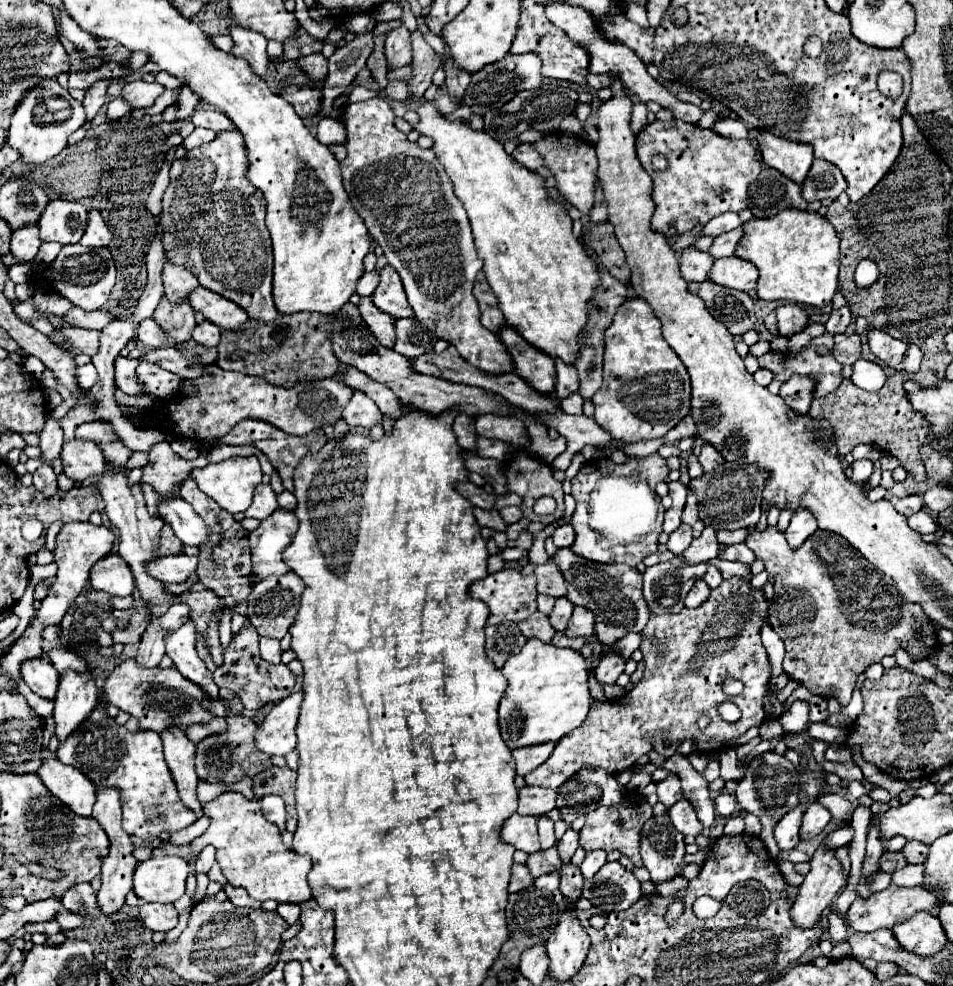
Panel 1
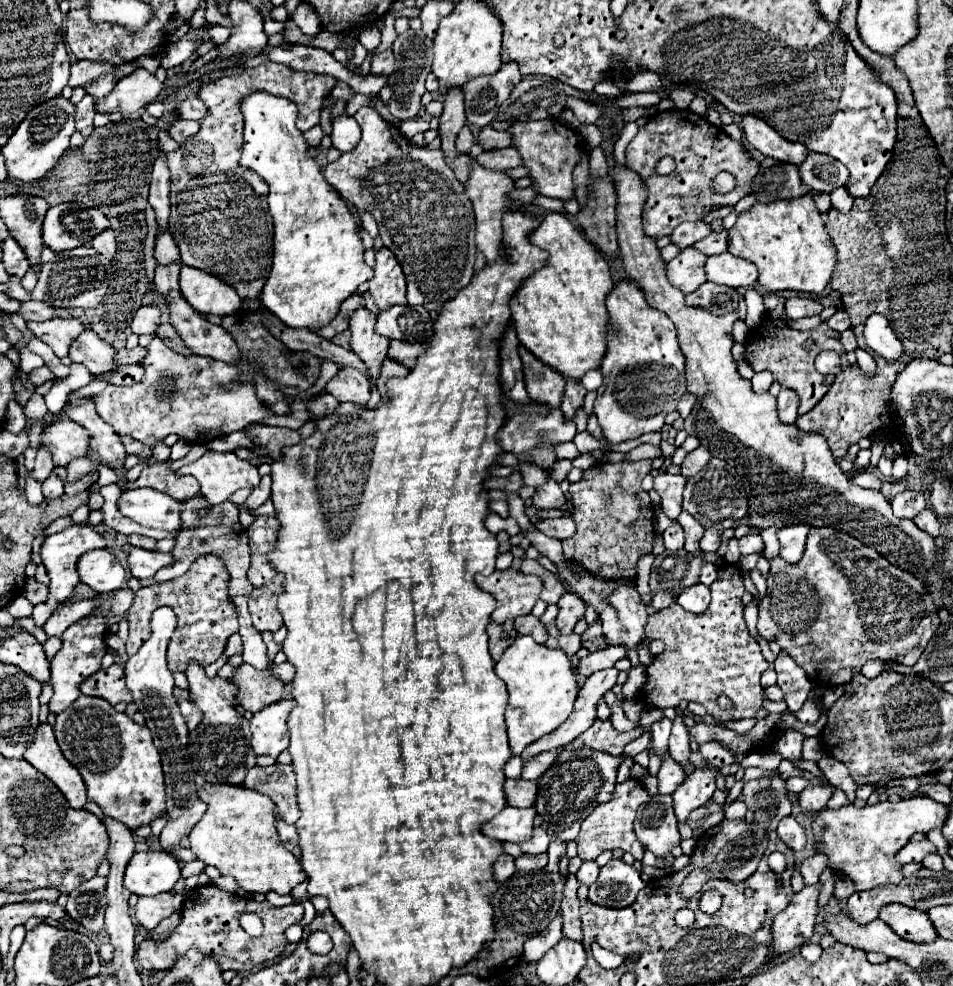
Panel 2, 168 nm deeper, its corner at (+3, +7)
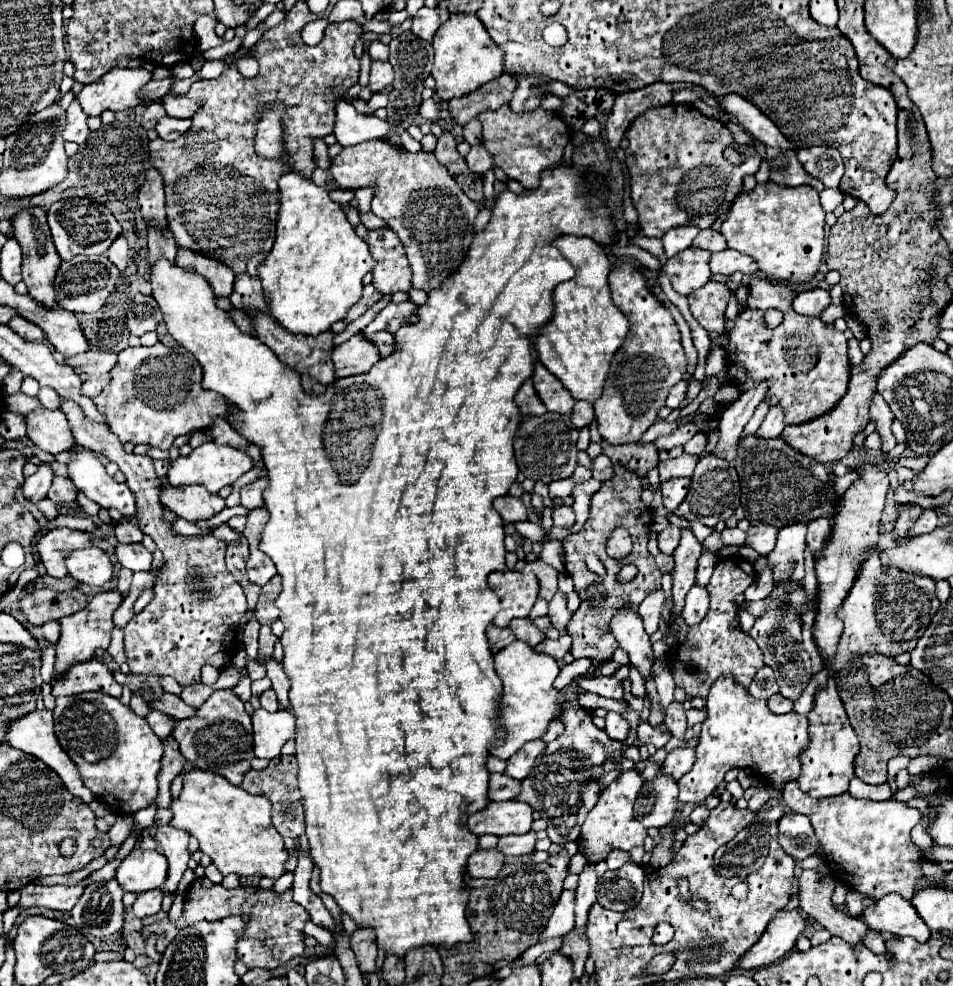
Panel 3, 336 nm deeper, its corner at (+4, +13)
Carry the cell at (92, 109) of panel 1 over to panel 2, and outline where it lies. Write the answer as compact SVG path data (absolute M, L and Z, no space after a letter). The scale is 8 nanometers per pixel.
M85 96L79 104L75 104L75 128L85 138L93 132L93 116L95 116L95 100L93 96Z

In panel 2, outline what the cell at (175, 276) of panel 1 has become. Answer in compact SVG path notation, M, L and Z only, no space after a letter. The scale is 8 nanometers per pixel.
M157 228L157 232L155 232L155 258L159 264L171 264L171 262L181 260L179 248L177 248L169 228L165 228L165 230Z

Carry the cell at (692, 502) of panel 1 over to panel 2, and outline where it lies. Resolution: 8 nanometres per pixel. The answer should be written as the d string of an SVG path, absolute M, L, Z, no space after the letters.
M681 512L679 518L677 518L677 522L685 530L685 548L687 548L687 552L701 552L699 540L703 538L705 528L691 514L687 514L687 512Z

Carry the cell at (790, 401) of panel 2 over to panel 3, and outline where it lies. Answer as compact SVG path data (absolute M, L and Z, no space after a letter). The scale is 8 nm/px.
M770 406L770 410L768 410L768 414L766 414L766 418L764 418L764 422L762 422L762 426L758 428L758 436L762 436L762 438L776 438L776 436L780 436L782 434L782 430L784 430L784 412L782 412L782 406Z

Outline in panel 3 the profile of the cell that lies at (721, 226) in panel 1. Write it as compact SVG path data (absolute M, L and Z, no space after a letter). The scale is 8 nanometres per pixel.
M678 226L678 228L672 228L664 234L662 242L664 242L664 252L666 256L674 256L678 254L680 250L688 248L692 244L692 240L696 238L696 234L700 232L698 226Z

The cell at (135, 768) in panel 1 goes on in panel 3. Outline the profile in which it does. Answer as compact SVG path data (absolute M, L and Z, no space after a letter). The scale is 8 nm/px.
M102 692L60 696L52 712L60 746L74 760L82 782L100 802L122 814L134 814L156 800L156 776L164 748L142 716L136 716L130 706Z

